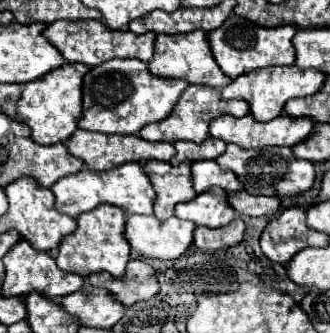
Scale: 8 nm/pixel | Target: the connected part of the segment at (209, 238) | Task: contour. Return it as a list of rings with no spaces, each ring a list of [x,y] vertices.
[[[234,218],[230,224],[226,224],[222,228],[200,226],[194,230],[194,248],[214,252],[214,250],[236,246],[242,242],[244,230],[246,230],[246,224],[240,218]]]

